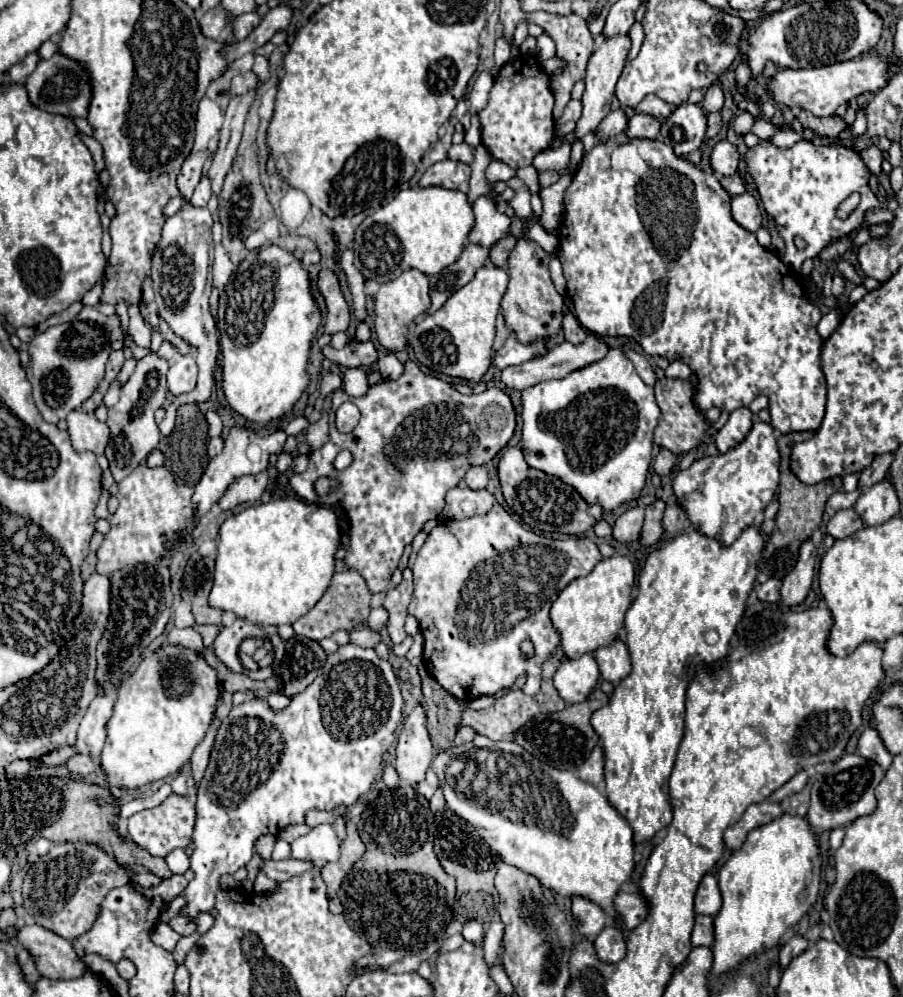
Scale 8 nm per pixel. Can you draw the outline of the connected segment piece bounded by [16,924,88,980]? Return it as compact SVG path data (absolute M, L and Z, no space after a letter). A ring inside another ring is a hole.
M38 924L20 928L16 940L36 958L38 970L44 978L74 980L88 972L88 966L68 940Z

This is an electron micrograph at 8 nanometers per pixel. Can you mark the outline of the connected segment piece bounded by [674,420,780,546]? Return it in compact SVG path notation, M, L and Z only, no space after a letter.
M756 420L750 434L740 446L716 458L706 456L702 460L696 460L688 470L682 470L674 478L674 494L680 502L690 500L692 496L702 496L704 522L698 522L700 526L696 528L728 546L740 536L746 526L754 522L756 514L764 510L772 500L774 492L778 490L778 464L780 454L774 428L762 420Z

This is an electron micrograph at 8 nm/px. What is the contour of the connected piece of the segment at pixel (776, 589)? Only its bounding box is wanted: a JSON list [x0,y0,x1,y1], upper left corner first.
[758,578,782,604]

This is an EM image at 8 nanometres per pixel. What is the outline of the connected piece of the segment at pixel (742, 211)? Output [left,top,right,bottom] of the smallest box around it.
[732,194,762,232]

